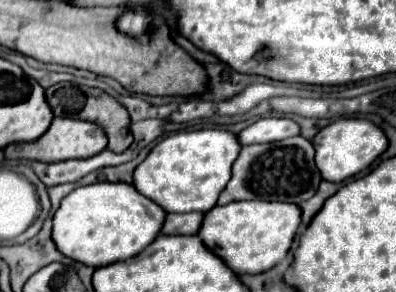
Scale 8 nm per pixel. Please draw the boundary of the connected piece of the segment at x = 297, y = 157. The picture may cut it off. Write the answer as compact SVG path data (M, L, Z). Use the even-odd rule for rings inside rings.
M303 136L241 148L239 158L233 164L233 176L227 188L221 192L217 204L229 204L237 200L269 200L269 202L301 204L317 192L321 182L313 158L315 158L313 144Z

